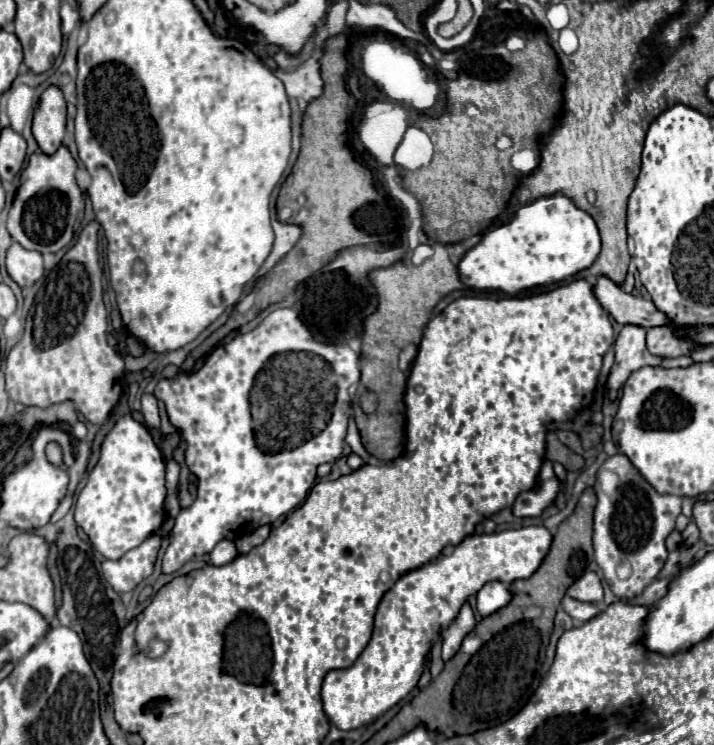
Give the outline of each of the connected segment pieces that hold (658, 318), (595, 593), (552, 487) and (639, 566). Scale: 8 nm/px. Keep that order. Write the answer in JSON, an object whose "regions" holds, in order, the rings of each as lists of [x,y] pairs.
{"regions":[[[[598,275],[594,281],[594,295],[598,303],[620,323],[620,325],[642,325],[642,327],[656,327],[670,323],[668,317],[656,311],[654,303],[644,297],[630,295],[622,291],[614,281],[604,275]]],[[[586,571],[582,577],[578,577],[568,589],[566,595],[570,595],[572,599],[584,601],[584,603],[600,603],[604,593],[602,593],[602,583],[598,579],[596,573]]],[[[546,459],[540,471],[540,485],[538,489],[530,489],[518,495],[512,513],[516,517],[538,517],[556,497],[556,493],[562,489],[560,481],[556,479],[552,471],[552,463]]],[[[616,453],[608,457],[602,469],[612,471],[618,481],[612,493],[606,493],[600,485],[594,485],[598,497],[594,509],[594,555],[612,593],[620,599],[634,599],[656,579],[668,557],[664,541],[680,515],[682,497],[660,495],[640,475],[640,471],[632,467],[626,455]]]]}

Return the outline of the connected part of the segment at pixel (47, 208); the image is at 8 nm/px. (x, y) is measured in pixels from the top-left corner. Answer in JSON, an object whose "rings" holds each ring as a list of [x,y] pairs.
{"rings":[[[60,145],[52,155],[44,155],[42,151],[30,155],[30,161],[20,175],[20,187],[6,221],[8,233],[24,249],[56,253],[72,241],[84,219],[84,193],[76,183],[76,169],[78,165],[64,145]]]}

